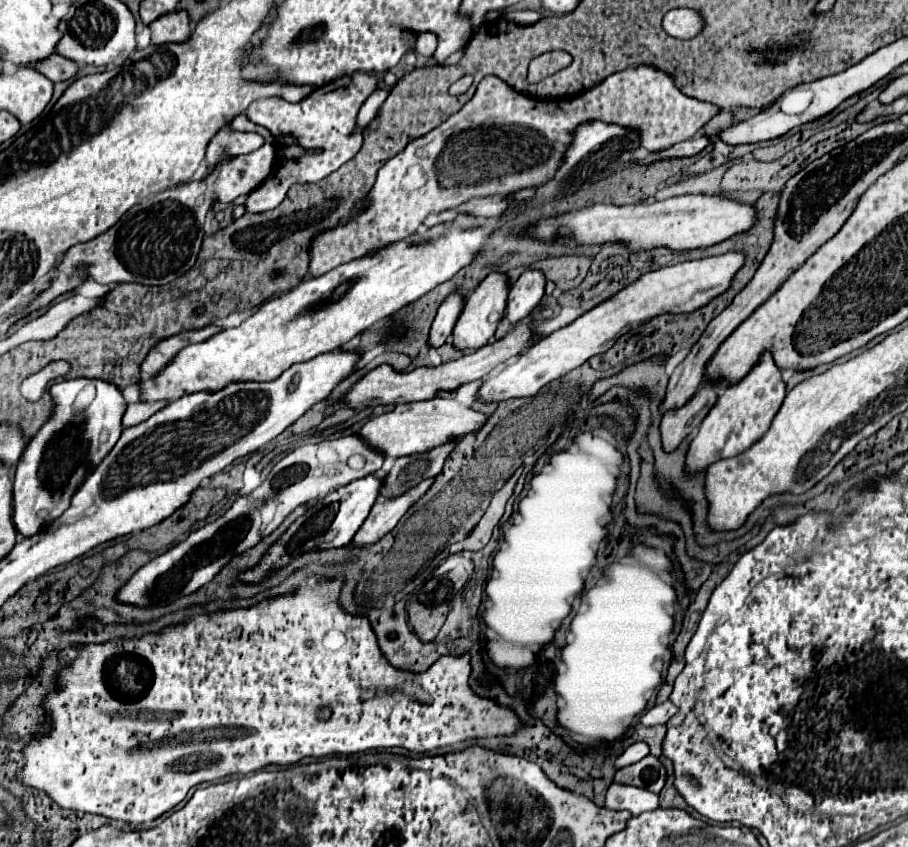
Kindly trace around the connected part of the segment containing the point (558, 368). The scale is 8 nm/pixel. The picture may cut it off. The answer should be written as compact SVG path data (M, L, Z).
M724 253L724 255L684 261L684 263L676 263L676 265L668 265L668 267L644 273L640 281L626 285L624 289L608 297L606 301L598 303L596 307L592 307L590 311L574 319L570 325L540 339L536 345L532 345L518 359L510 361L506 367L494 369L486 377L482 377L478 397L482 401L534 397L550 381L560 379L562 375L580 367L592 355L608 351L622 333L642 325L644 321L662 313L690 313L706 305L712 297L724 293L730 287L732 275L742 267L742 263L744 263L742 253Z

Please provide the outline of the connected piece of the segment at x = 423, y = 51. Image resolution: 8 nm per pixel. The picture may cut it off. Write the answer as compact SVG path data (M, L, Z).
M422 33L420 35L420 55L432 57L432 53L436 49L436 43L438 43L438 37L434 37L432 33Z

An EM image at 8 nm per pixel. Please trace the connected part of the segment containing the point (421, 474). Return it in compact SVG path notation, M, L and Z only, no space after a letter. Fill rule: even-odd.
M450 441L450 445L440 445L440 453L422 453L422 457L398 457L394 467L384 479L384 489L378 501L384 501L392 495L402 495L408 487L420 483L426 477L436 477L446 457L458 447L460 441Z

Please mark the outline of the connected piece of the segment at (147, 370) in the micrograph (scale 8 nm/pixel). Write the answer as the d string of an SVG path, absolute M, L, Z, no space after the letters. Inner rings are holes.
M208 325L204 329L196 329L196 331L186 331L174 337L168 337L164 341L160 341L144 359L142 363L142 379L150 379L154 375L158 375L186 345L194 345L194 343L202 343L206 339L210 339L212 335L220 333L222 327L218 325Z

